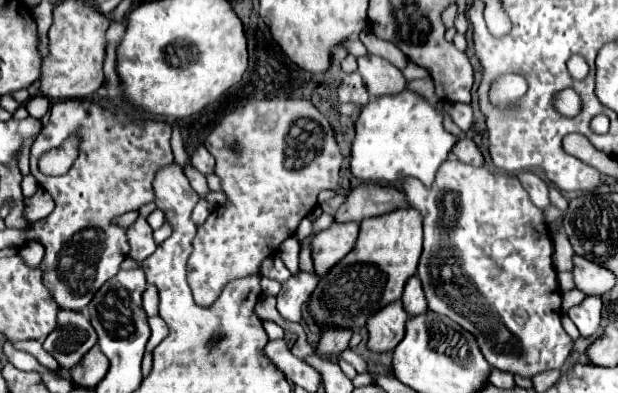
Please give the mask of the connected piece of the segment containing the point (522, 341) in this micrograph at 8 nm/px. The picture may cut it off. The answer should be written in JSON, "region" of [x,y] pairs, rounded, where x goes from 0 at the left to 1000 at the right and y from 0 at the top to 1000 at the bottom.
{"region":[[[725,402],[712,433],[706,438],[706,458],[699,463],[699,473],[686,473],[680,458],[670,458],[670,453],[657,453],[650,463],[654,473],[654,489],[660,499],[660,519],[670,524],[683,560],[686,560],[686,636],[683,636],[683,651],[680,651],[680,672],[676,672],[676,702],[683,712],[683,733],[686,733],[686,753],[693,763],[693,784],[706,799],[718,799],[725,804],[728,814],[735,814],[738,824],[744,824],[748,835],[754,835],[761,850],[767,850],[767,860],[773,865],[773,880],[783,901],[783,911],[790,916],[793,931],[806,936],[806,941],[819,941],[819,947],[828,947],[828,952],[841,952],[841,957],[867,957],[871,947],[880,947],[880,941],[893,941],[893,936],[906,936],[929,870],[926,860],[913,845],[909,824],[906,824],[906,774],[909,774],[909,758],[906,758],[906,733],[903,733],[903,702],[900,702],[900,687],[893,677],[893,611],[890,611],[890,590],[883,585],[883,575],[877,575],[877,534],[867,529],[858,504],[854,504],[854,489],[845,478],[841,458],[828,443],[799,443],[793,438],[790,427],[767,427],[761,417],[751,417],[751,412],[741,412],[735,402]]]}

